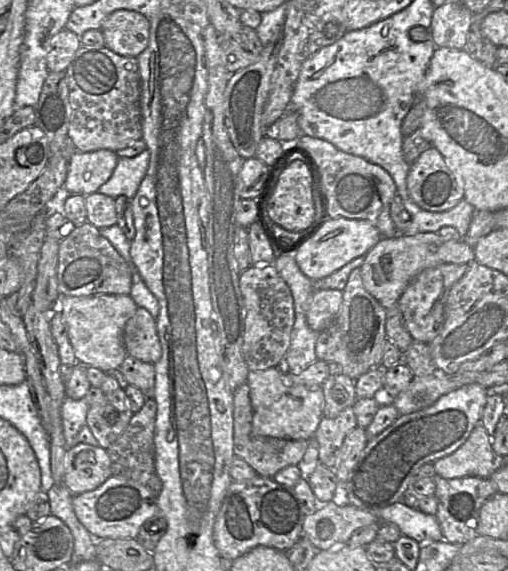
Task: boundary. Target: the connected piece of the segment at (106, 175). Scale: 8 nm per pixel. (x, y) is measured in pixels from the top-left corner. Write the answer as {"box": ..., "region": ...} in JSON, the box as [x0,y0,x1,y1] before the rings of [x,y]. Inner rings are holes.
{"box":[63,149,118,196],"region":[[[109,149],[75,151],[70,158],[63,187],[71,194],[84,196],[98,192],[113,174],[118,160],[117,153]]]}

